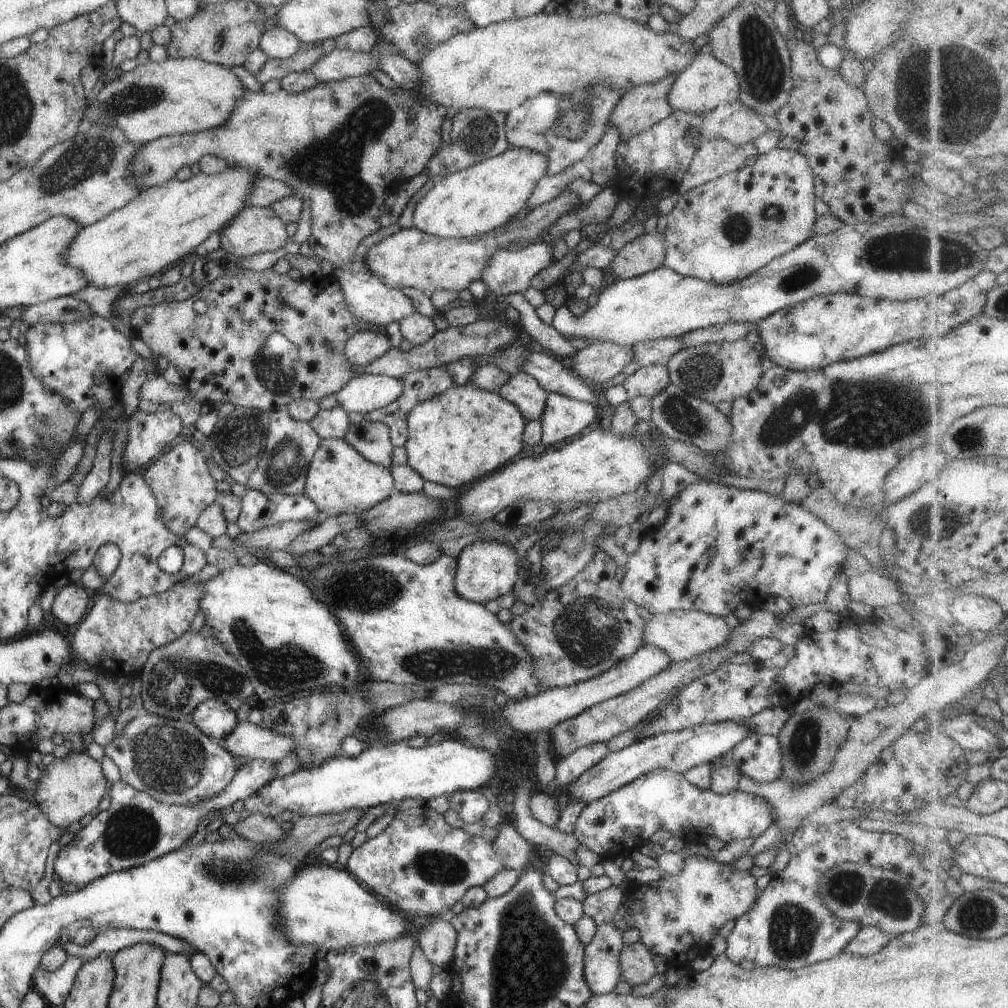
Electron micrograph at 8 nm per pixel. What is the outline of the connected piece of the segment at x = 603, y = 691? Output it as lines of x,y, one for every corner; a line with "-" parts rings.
643,644
631,656
620,660
609,670
601,672
597,678
589,678
589,680
577,682
573,686
547,687
541,692
537,692
535,696
513,700
513,702
511,702
511,698
502,699
501,718
505,720
507,726
511,726
513,730
519,730
519,732
550,732
558,722
574,717
582,710
603,702
605,699
619,696
619,694
635,688
650,676
655,676
661,670
665,670
671,663
669,656
663,650

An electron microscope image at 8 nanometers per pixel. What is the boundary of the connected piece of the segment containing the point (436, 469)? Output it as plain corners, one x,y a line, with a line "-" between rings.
521,371
511,374
496,393
481,390
469,383
452,384
443,392
418,402
407,413
407,438
404,442
406,464
425,482
435,482
447,488
456,488
492,473
519,453
525,423
540,420
547,395
548,392
534,378

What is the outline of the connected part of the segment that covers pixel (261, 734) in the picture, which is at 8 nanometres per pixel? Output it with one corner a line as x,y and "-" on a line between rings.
247,721
238,722
225,738
218,740
218,744
229,754
246,761
269,760
273,763
291,756
291,750
295,748
293,738

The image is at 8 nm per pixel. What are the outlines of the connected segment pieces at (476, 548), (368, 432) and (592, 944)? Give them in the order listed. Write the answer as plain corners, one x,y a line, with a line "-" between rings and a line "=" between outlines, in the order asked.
477,540
461,550
456,557
453,588
459,598
484,605
509,593
517,582
517,552
513,546
497,540
=
362,420
358,425
350,425
343,439
365,460
391,467
392,444
385,424
=
610,922
596,926
591,940
584,945
583,976
593,995
610,993
619,978
619,952
622,931

